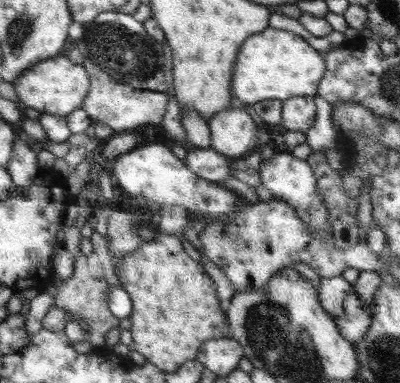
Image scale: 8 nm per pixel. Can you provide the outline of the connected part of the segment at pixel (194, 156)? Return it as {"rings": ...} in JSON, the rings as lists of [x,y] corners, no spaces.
{"rings":[[[196,148],[188,150],[183,161],[199,178],[209,180],[211,183],[222,183],[223,180],[233,177],[229,168],[231,158],[225,157],[213,148]]]}

